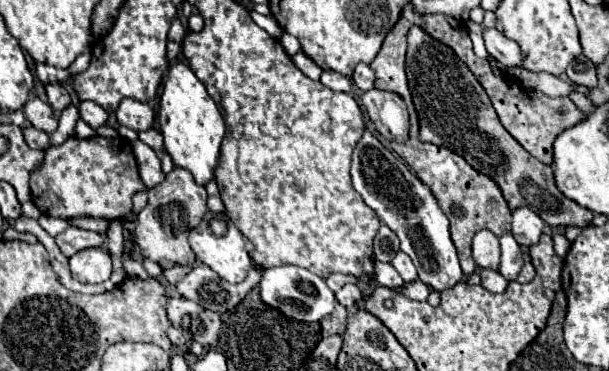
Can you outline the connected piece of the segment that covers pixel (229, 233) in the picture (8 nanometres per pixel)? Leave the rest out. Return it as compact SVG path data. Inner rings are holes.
M208 211L202 223L190 231L190 247L196 257L222 279L228 283L242 283L252 269L252 261L244 249L244 235L228 219L224 219L228 225L226 233L220 237L214 235L210 225L214 219L216 213Z

